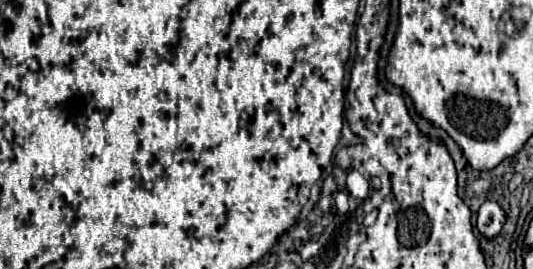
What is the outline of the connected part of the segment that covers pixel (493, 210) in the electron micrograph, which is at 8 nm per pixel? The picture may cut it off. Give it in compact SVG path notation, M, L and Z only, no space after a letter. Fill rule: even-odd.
M483 201L477 211L477 231L491 239L495 237L505 223L505 211L495 201Z

